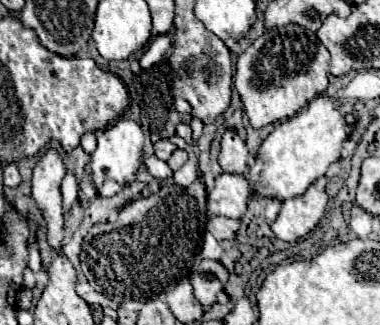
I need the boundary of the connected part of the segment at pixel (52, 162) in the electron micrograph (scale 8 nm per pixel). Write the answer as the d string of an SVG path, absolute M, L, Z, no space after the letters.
M47 148L33 168L33 198L37 200L45 222L47 236L53 248L63 238L63 212L61 212L61 180L65 176L65 160L59 148Z

